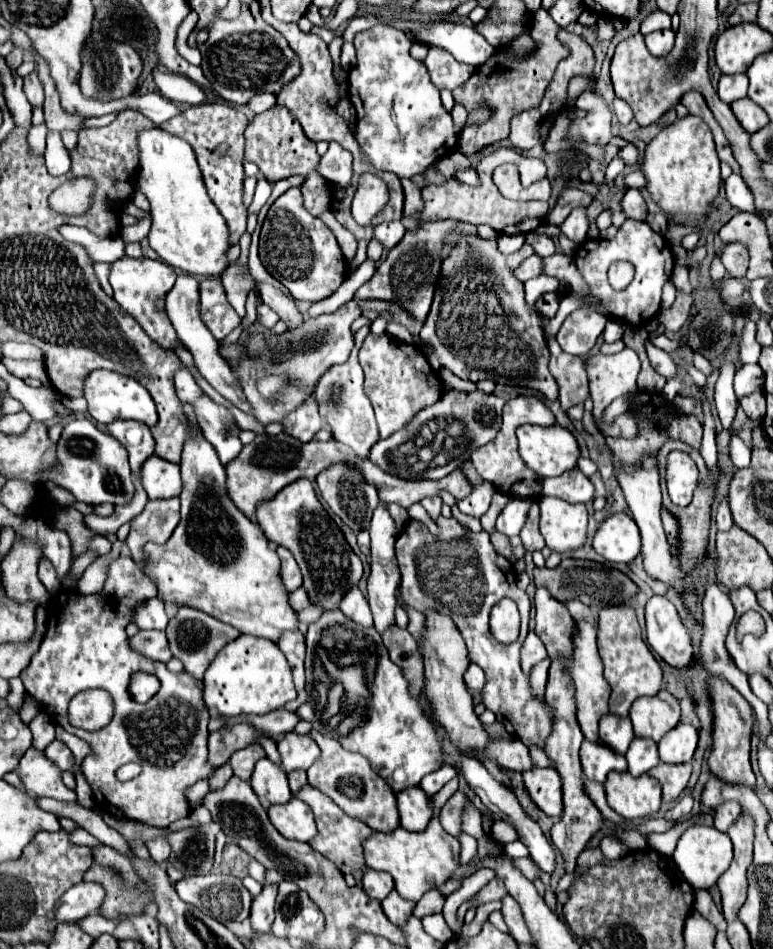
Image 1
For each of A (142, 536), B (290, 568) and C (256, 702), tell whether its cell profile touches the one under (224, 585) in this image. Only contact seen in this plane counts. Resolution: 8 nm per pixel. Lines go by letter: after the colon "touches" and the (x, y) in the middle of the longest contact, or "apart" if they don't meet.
A: touches (169, 536)
B: touches (278, 572)
C: touches (259, 636)

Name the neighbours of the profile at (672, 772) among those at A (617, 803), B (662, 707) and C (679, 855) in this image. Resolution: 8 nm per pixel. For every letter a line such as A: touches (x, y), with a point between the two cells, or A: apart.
A: touches (660, 785)
B: apart
C: apart

